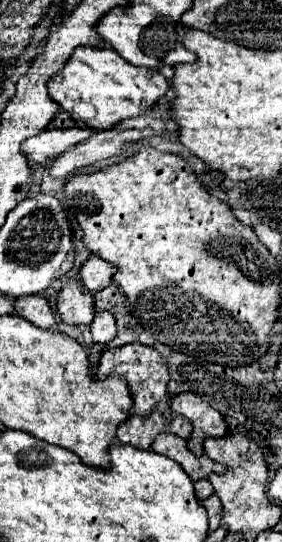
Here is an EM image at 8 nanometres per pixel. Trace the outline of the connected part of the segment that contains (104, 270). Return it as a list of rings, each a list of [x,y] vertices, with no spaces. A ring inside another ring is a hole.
[[[92,256],[82,268],[80,268],[80,282],[90,290],[90,292],[100,292],[110,286],[112,276],[114,276],[116,266],[108,264],[106,260]]]

